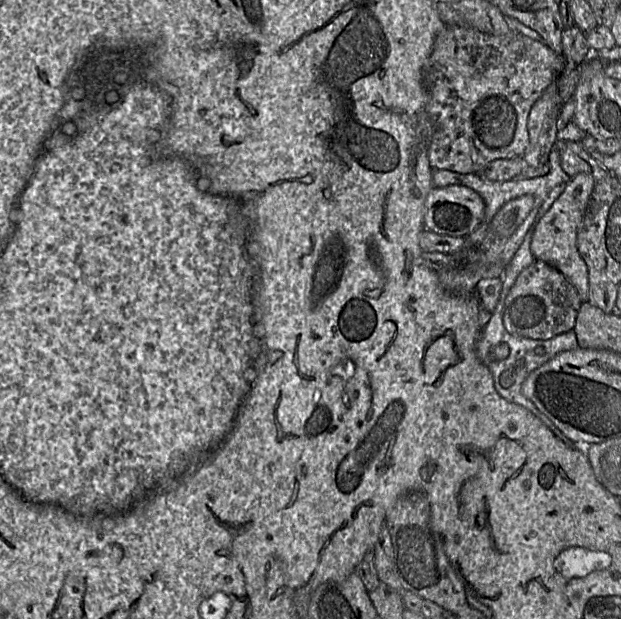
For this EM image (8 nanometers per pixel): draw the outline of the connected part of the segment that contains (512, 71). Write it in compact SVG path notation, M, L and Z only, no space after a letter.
M446 26L435 40L422 75L434 126L428 150L431 167L433 170L477 174L494 160L523 157L530 144L527 125L532 106L554 81L561 101L571 99L582 71L583 64L570 65L563 54L556 54L543 41L519 32L495 36L471 27Z

